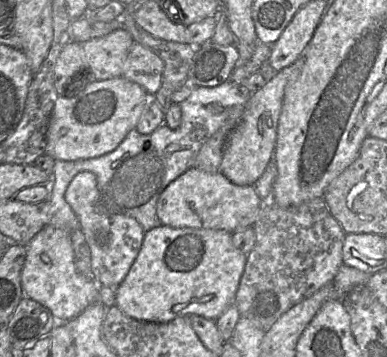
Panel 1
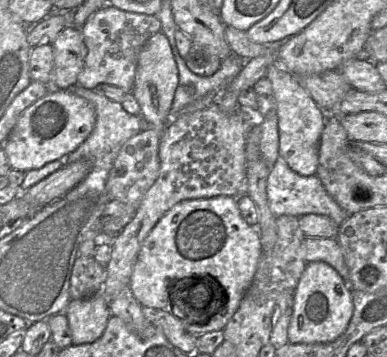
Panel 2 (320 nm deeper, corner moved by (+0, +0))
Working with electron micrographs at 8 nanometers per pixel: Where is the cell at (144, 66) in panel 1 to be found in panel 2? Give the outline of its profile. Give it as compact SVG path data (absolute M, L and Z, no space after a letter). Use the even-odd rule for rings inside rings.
M107 4L90 16L80 30L87 54L77 84L91 90L99 84L110 84L129 92L134 84L139 53L147 39L161 31L161 22L156 15L128 12Z

